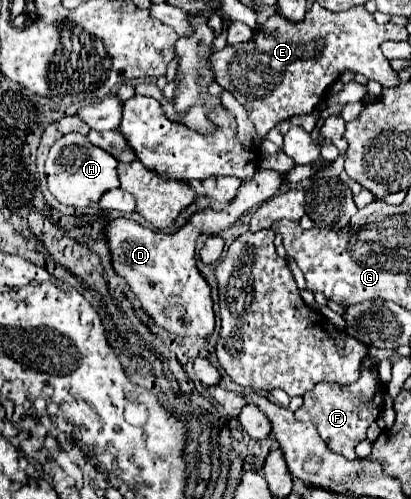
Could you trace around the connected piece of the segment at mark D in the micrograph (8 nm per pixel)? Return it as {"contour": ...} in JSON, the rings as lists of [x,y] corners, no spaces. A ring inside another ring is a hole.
{"contour":[[[259,169],[251,181],[243,181],[241,189],[231,201],[229,211],[197,211],[177,233],[157,233],[141,227],[131,219],[115,219],[105,227],[111,247],[113,269],[125,277],[131,291],[139,297],[149,317],[163,329],[177,335],[207,337],[215,327],[215,313],[211,301],[211,289],[203,275],[195,267],[195,241],[199,235],[217,235],[231,227],[245,211],[257,203],[269,201],[283,185],[283,173],[271,169]]]}

